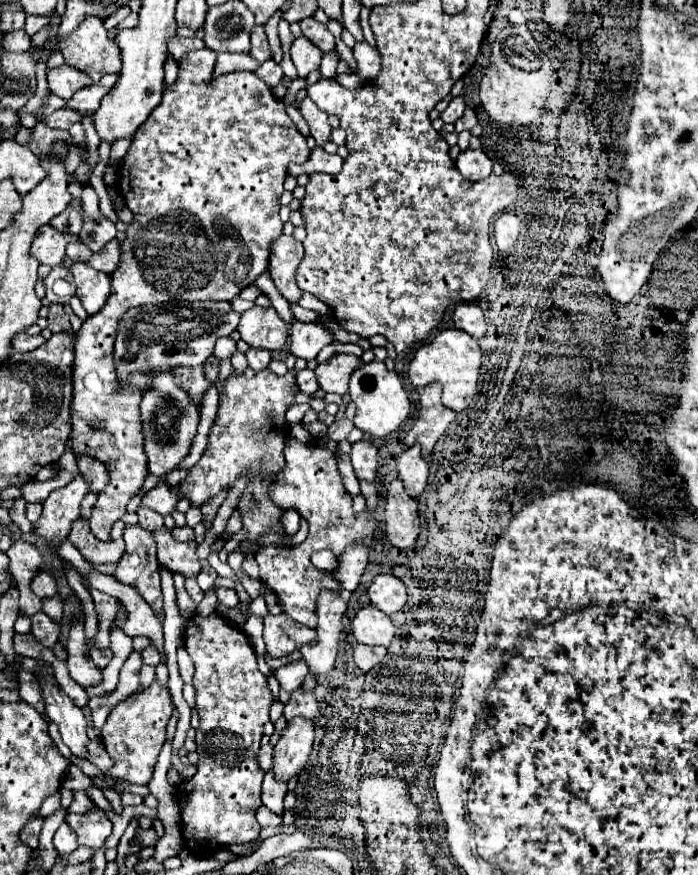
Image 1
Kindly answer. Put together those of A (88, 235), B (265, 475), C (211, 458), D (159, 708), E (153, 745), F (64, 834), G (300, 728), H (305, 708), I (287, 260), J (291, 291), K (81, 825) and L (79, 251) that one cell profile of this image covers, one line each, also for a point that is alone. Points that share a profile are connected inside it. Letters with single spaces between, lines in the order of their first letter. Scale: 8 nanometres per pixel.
A
B C
D E
F
G
H
I J
K
L

